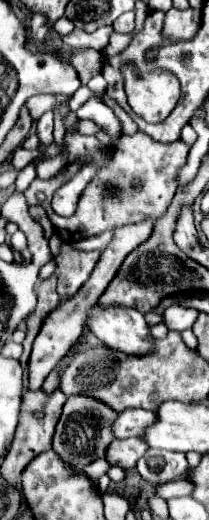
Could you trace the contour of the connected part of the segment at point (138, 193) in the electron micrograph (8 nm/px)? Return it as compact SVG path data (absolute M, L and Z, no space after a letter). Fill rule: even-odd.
M138 132L132 136L122 134L120 140L108 150L110 158L104 162L104 166L98 168L96 176L88 182L88 186L84 188L78 208L70 218L62 218L58 214L52 212L50 208L50 198L56 192L56 188L66 180L68 170L64 168L62 172L58 172L54 178L50 180L40 180L36 178L28 190L24 192L26 200L30 206L44 206L56 234L66 240L66 242L76 242L80 238L90 238L94 234L100 234L104 230L114 230L118 226L124 224L132 224L132 222L142 222L146 218L158 218L164 214L168 202L172 200L174 192L176 192L176 174L180 172L180 166L184 166L184 162L188 160L188 150L190 146L184 144L182 140L176 140L172 144L162 144L152 140L148 134ZM136 178L140 178L140 182L144 182L144 186L140 186L140 190L132 190L132 182L136 182ZM38 194L44 194L46 200L38 202Z

